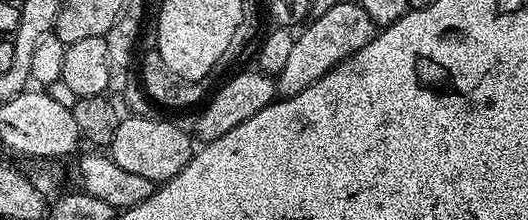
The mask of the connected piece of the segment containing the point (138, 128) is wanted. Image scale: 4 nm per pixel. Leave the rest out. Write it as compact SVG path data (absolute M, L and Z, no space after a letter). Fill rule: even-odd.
M129 114L121 118L118 129L114 133L114 141L110 144L110 158L126 173L134 173L137 177L146 177L154 185L169 183L192 160L194 139L176 123L168 119L152 119L151 114Z

